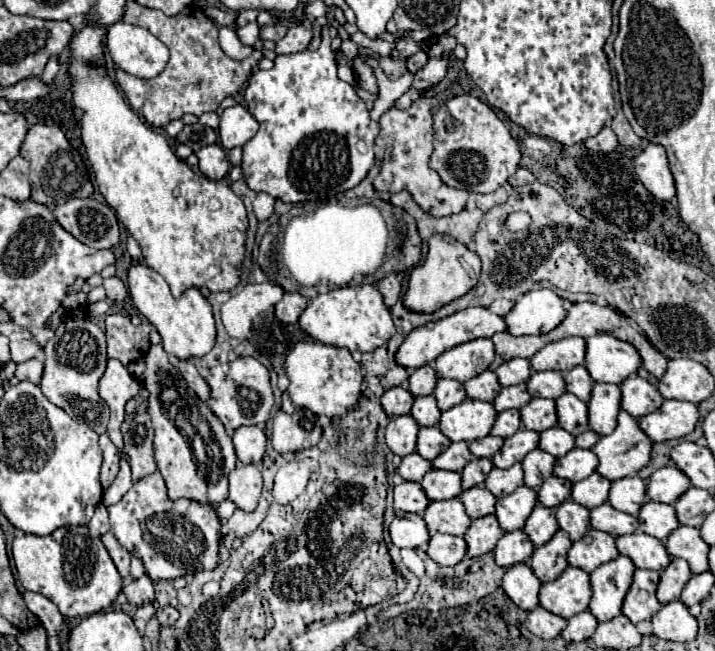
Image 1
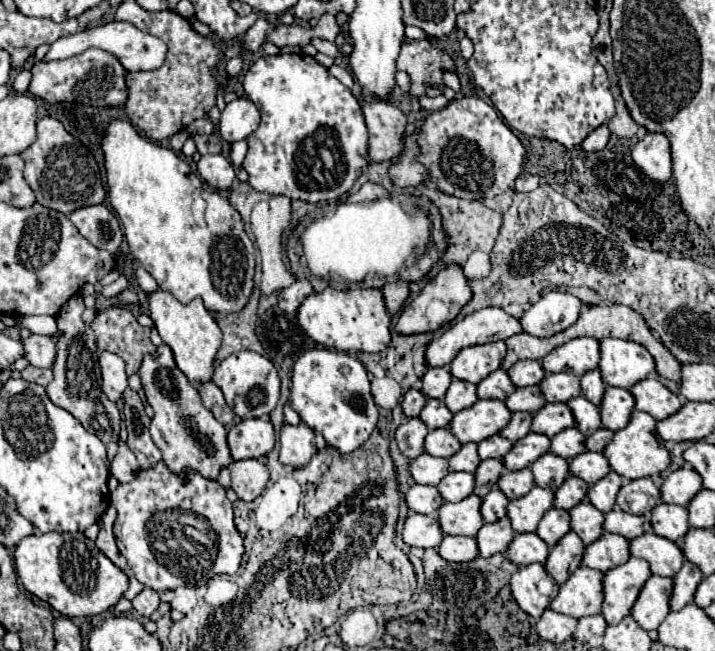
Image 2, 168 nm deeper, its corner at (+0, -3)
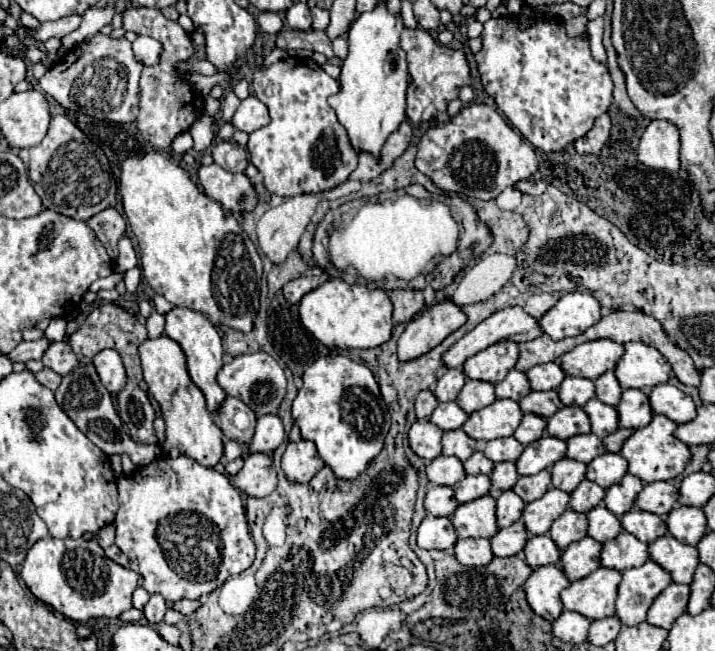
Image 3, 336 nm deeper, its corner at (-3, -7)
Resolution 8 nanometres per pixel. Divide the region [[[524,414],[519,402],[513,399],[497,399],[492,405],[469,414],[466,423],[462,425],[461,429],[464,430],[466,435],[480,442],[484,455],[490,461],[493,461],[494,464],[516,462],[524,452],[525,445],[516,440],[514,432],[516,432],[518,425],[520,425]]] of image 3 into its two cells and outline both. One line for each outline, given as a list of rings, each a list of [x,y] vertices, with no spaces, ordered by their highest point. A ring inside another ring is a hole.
[[[497,399],[492,405],[469,414],[461,429],[483,445],[491,439],[514,436],[524,414],[519,402]]]
[[[514,436],[491,439],[481,445],[484,455],[493,461],[494,464],[503,462],[516,462],[522,455],[525,445],[522,445]]]

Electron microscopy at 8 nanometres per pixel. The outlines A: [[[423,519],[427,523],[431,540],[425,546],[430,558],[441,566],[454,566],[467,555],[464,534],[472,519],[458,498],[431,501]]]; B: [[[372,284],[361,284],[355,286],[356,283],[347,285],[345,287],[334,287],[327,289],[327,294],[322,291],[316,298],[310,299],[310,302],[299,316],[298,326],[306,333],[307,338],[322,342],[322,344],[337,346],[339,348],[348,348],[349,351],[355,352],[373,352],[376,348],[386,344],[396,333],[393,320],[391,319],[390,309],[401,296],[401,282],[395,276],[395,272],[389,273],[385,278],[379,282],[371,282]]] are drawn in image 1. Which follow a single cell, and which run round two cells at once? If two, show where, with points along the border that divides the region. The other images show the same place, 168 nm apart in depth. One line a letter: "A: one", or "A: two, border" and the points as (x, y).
A: two, border (431, 535), (436, 532), (443, 532), (463, 536)
B: two, border (375, 283), (384, 304), (389, 309)

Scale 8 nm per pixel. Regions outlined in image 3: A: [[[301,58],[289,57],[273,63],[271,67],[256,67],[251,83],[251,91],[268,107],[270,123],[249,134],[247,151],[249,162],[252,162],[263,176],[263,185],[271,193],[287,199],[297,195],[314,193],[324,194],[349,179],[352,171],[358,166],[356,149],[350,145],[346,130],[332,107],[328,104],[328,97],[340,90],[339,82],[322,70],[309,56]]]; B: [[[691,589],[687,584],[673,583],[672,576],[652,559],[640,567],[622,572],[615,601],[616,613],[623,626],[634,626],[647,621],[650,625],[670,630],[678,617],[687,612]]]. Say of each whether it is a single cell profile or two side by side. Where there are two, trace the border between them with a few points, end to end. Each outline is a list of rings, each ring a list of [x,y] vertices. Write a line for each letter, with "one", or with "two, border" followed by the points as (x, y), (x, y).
A: one
B: two, border (672, 581), (653, 600), (646, 613), (646, 619)

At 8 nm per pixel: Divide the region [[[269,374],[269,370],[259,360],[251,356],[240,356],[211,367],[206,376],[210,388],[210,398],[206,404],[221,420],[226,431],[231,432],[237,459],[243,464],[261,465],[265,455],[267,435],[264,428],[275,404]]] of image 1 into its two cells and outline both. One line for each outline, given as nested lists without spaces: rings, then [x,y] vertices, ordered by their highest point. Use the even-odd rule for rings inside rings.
[[[240,356],[233,361],[219,363],[210,368],[209,374],[206,376],[206,382],[210,388],[210,398],[206,400],[206,404],[221,420],[226,431],[235,431],[235,428],[243,425],[266,427],[275,404],[269,374],[269,370],[251,356]]]
[[[243,425],[235,428],[231,435],[238,461],[243,464],[261,465],[267,442],[264,427]]]

